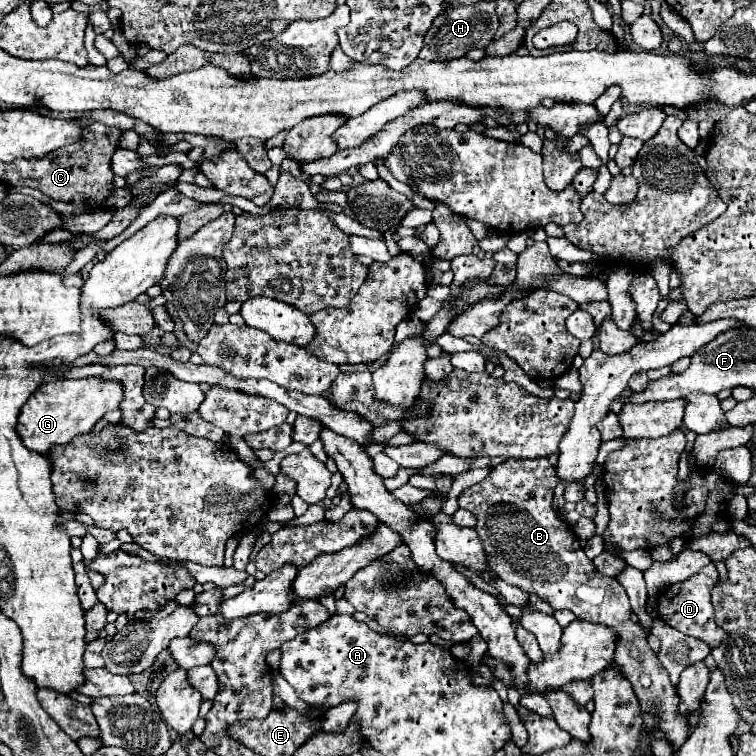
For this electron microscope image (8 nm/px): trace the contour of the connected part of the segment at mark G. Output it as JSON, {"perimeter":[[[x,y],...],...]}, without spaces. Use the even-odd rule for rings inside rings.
{"perimeter":[[[102,378],[60,380],[42,384],[22,406],[16,430],[26,448],[38,454],[46,454],[52,446],[70,444],[74,436],[90,432],[106,412],[118,408],[122,396],[124,392],[118,382],[106,382]]]}

